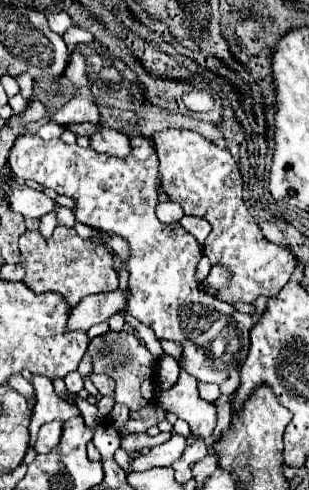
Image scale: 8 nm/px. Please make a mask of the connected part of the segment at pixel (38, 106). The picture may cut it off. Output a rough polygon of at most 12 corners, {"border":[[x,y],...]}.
{"border":[[32,102],[24,113],[25,125],[49,117],[45,106]]}

